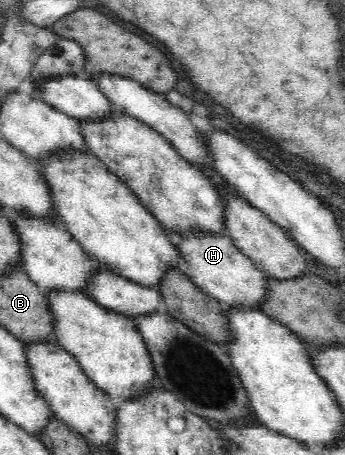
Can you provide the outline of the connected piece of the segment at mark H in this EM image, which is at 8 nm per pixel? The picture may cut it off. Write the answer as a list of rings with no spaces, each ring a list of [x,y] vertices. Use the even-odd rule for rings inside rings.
[[[189,231],[176,236],[169,232],[173,245],[182,256],[185,276],[188,276],[207,296],[225,307],[244,307],[260,310],[260,304],[268,292],[268,281],[264,274],[245,256],[226,235],[211,235],[211,232]]]

